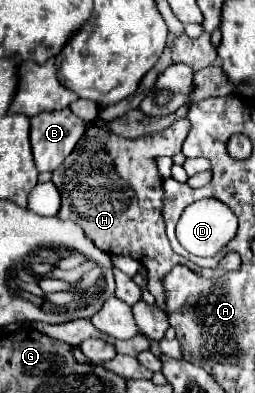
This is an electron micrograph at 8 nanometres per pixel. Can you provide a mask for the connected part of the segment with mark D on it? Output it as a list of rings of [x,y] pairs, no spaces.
[[[199,200],[191,206],[185,208],[185,212],[179,218],[177,224],[177,240],[181,242],[181,246],[195,254],[195,256],[213,256],[215,252],[219,252],[229,240],[233,240],[237,236],[237,228],[239,228],[239,220],[235,216],[235,212],[223,204],[221,200]]]

